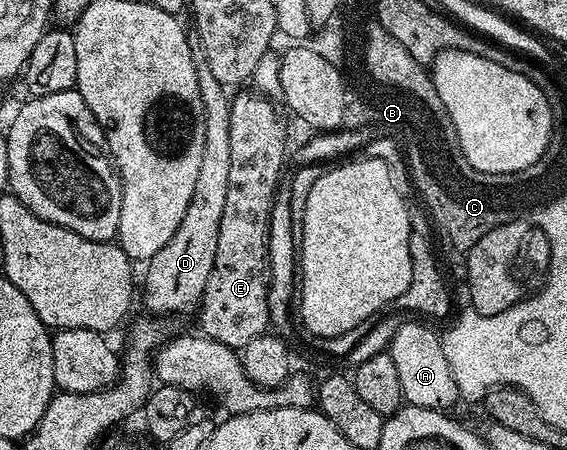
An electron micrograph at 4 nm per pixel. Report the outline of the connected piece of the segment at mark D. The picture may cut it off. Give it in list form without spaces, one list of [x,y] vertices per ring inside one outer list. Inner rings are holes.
[[[194,33],[189,36],[192,61],[196,65],[196,81],[200,85],[200,101],[204,101],[204,154],[200,173],[196,177],[196,189],[192,189],[192,201],[188,201],[188,209],[184,209],[184,219],[172,239],[160,253],[156,253],[145,264],[146,284],[141,284],[140,299],[146,302],[151,316],[174,315],[177,311],[186,311],[201,300],[204,289],[208,285],[208,277],[212,273],[212,265],[216,261],[216,241],[220,237],[220,217],[224,213],[224,200],[228,194],[228,173],[232,166],[232,113],[230,112],[231,92],[216,77],[212,77],[212,69],[208,69],[208,61],[204,57],[204,49],[200,45],[200,37]]]

